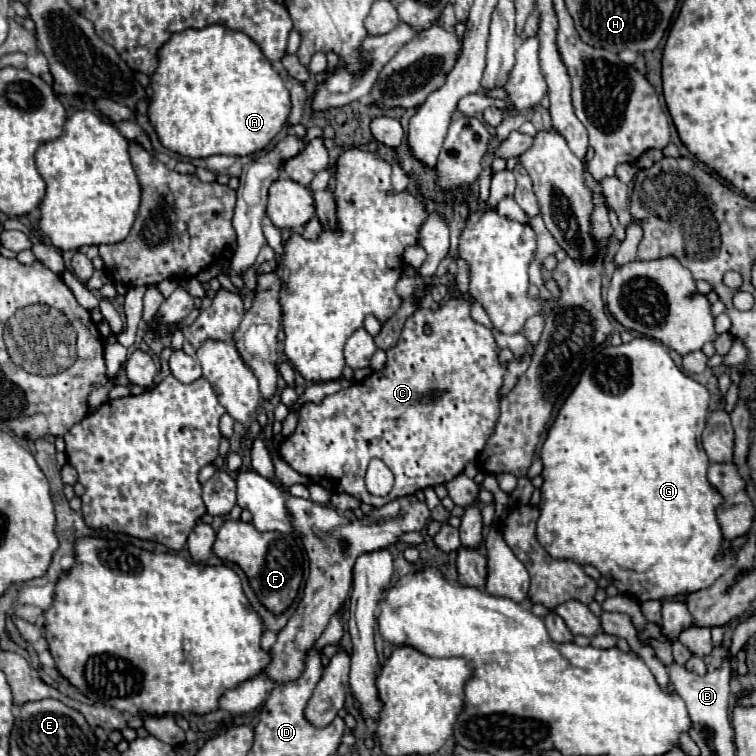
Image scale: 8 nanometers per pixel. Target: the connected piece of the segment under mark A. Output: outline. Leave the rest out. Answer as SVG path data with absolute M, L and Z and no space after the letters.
M213 24L213 26L201 28L201 30L183 30L183 32L173 34L163 44L163 48L159 50L159 66L157 66L155 74L151 76L151 88L153 88L153 98L151 98L151 104L149 104L149 118L151 118L151 124L155 126L155 132L161 140L161 144L167 150L173 150L173 152L177 152L181 156L187 156L187 158L207 158L207 156L213 156L213 154L225 154L225 156L255 154L255 152L263 150L283 130L285 120L287 120L289 110L291 110L289 90L285 88L285 82L283 82L281 74L277 70L273 70L271 62L263 56L261 48L247 34L235 32L235 30L231 30L227 26L221 26L221 24Z

